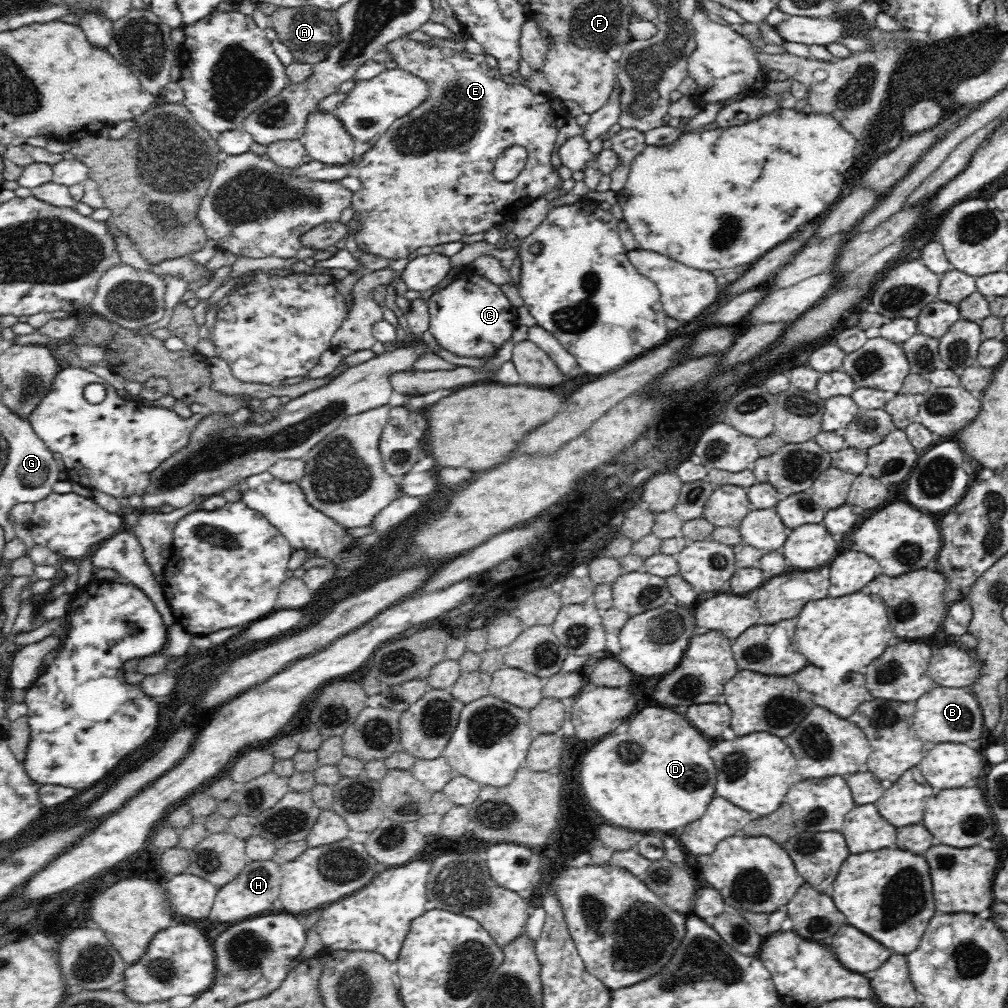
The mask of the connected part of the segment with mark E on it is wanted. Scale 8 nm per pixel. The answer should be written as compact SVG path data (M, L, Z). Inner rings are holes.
M400 36L392 42L388 42L385 48L388 54L392 56L392 60L396 62L399 69L405 70L414 76L422 79L427 86L427 95L424 102L419 104L402 118L398 118L392 123L379 137L379 139L362 154L357 160L356 169L354 173L359 178L361 188L351 198L350 207L354 210L354 215L358 215L358 219L362 221L362 228L360 232L356 232L355 240L358 248L364 253L380 256L389 260L396 260L406 258L410 253L417 249L430 246L436 247L439 244L446 244L447 242L461 241L464 236L476 234L477 232L487 231L492 226L499 226L507 219L516 217L516 212L522 208L524 204L531 203L544 194L557 190L560 192L562 186L562 179L559 177L557 169L550 163L552 160L552 150L556 144L556 135L558 129L562 127L568 119L568 113L561 99L556 96L547 94L534 94L529 88L522 84L508 84L502 80L502 73L497 67L490 67L483 54L472 54L472 52L458 52L452 48L440 48L440 46L432 46L432 44L425 44L425 42L416 42L410 36ZM511 146L524 146L528 153L528 160L525 167L518 173L516 178L508 182L500 182L495 179L493 175L495 162L507 148Z

